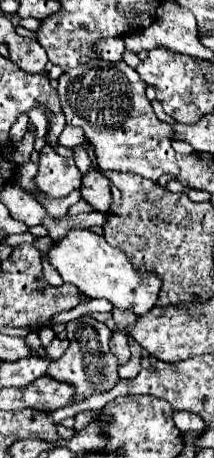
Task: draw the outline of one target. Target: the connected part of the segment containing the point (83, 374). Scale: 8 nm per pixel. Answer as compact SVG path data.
M89 314L81 316L79 320L71 320L67 322L67 338L69 338L69 348L65 350L65 354L57 360L51 362L51 366L47 368L47 374L55 380L63 380L75 386L75 402L97 394L97 392L107 392L111 390L121 378L119 378L119 362L117 358L109 352L109 338L111 338L111 330L93 320Z

